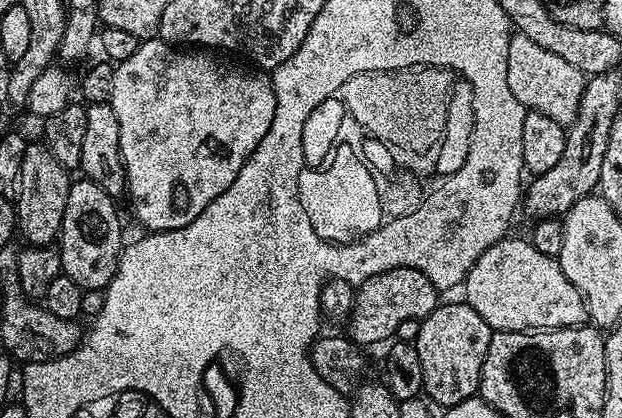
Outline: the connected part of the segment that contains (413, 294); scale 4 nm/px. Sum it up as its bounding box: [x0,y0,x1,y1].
[348,268,440,346]

